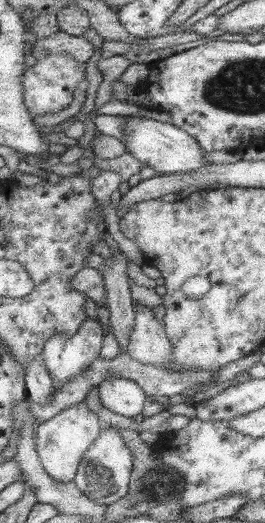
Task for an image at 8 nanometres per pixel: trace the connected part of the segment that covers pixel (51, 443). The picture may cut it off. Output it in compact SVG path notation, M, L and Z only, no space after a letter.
M85 401L63 410L51 420L41 423L37 430L36 446L45 470L59 482L73 482L78 475L81 459L91 445L97 441L103 427L104 424L99 420L99 416Z

